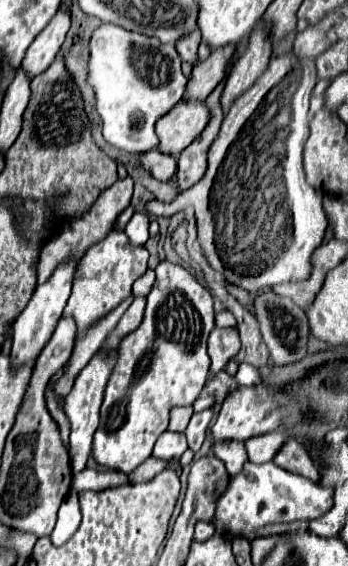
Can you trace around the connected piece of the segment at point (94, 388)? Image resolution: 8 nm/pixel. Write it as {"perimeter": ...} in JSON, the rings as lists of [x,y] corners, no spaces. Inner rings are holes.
{"perimeter":[[[101,347],[91,361],[83,367],[83,371],[77,375],[75,385],[71,389],[71,393],[65,397],[65,413],[69,417],[71,425],[71,437],[69,437],[69,455],[71,455],[71,467],[73,471],[81,471],[87,463],[87,457],[91,453],[91,441],[93,441],[93,433],[99,425],[99,407],[103,401],[103,389],[111,377],[111,369],[115,369],[115,359],[119,355],[119,347],[115,347],[115,351]]]}

